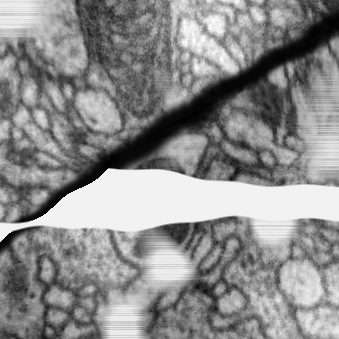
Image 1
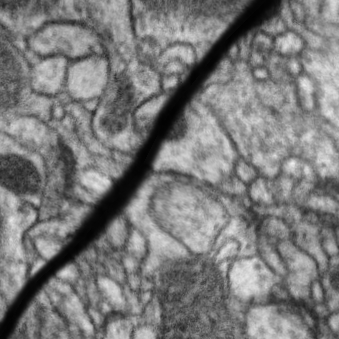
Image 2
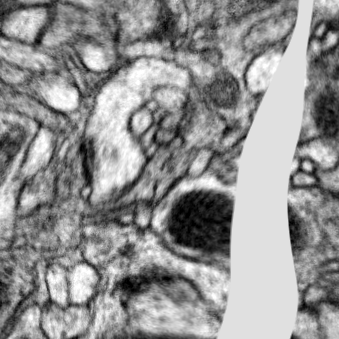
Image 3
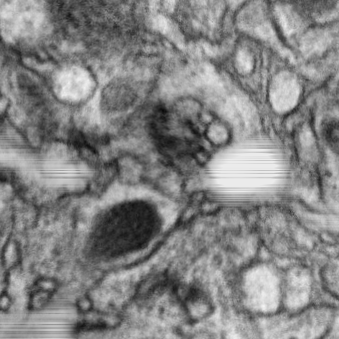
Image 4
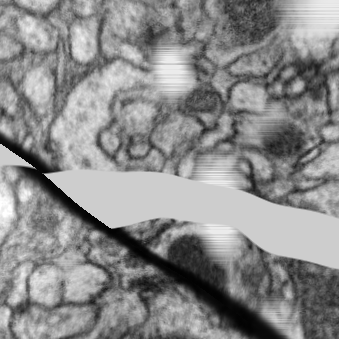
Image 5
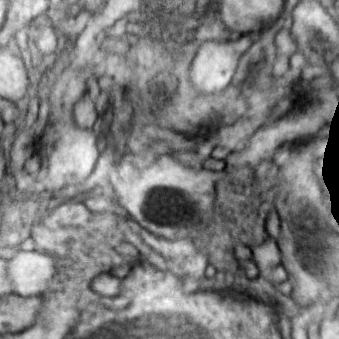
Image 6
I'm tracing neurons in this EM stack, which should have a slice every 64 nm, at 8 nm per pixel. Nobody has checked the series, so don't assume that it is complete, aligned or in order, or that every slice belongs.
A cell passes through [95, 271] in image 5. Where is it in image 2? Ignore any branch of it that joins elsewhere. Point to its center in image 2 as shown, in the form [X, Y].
[86, 78]

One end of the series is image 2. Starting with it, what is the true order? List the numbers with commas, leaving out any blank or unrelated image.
2, 1, 6, 4, 3, 5

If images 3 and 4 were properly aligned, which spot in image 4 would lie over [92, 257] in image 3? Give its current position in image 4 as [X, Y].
[243, 255]

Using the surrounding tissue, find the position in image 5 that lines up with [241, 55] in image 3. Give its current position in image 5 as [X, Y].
[226, 76]

